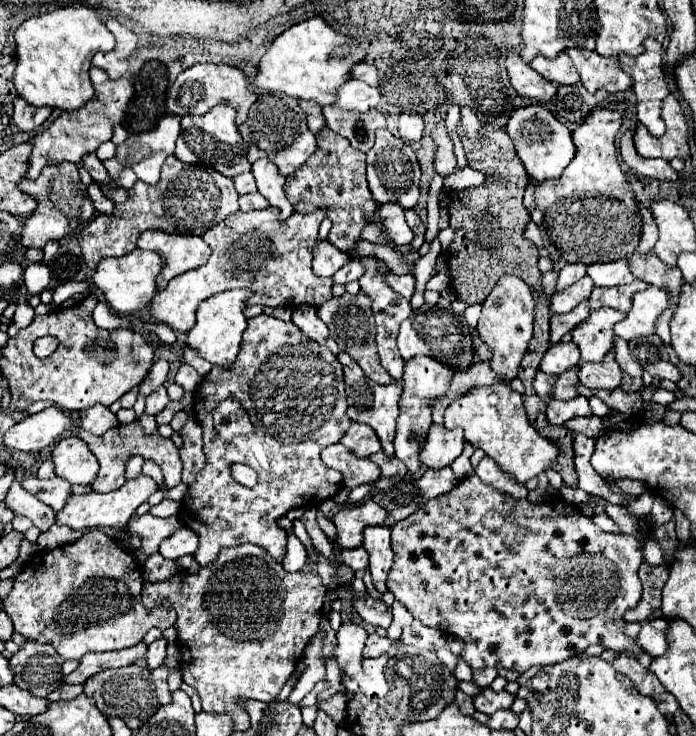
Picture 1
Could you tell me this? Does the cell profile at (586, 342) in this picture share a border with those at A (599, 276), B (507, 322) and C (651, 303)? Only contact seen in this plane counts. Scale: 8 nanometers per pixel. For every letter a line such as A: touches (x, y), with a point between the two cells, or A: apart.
A: apart
B: apart
C: touches (616, 323)

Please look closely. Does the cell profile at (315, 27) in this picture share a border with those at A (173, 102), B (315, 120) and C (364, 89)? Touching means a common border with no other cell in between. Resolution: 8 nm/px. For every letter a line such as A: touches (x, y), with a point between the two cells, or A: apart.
A: touches (253, 86)
B: touches (312, 100)
C: touches (338, 89)

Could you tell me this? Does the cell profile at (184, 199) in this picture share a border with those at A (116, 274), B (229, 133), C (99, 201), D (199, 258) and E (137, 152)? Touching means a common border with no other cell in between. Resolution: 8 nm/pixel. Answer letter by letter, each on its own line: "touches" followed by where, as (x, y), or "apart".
A: touches (113, 256)
B: touches (202, 165)
C: touches (106, 213)
D: touches (167, 233)
E: touches (160, 173)

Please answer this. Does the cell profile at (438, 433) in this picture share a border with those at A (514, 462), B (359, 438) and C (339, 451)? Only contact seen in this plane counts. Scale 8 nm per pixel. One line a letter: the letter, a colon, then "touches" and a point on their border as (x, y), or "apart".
A: touches (455, 427)
B: apart
C: apart

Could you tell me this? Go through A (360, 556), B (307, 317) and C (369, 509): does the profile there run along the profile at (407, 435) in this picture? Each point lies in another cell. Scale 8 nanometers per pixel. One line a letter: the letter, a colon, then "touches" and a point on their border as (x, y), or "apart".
A: apart
B: apart
C: apart

